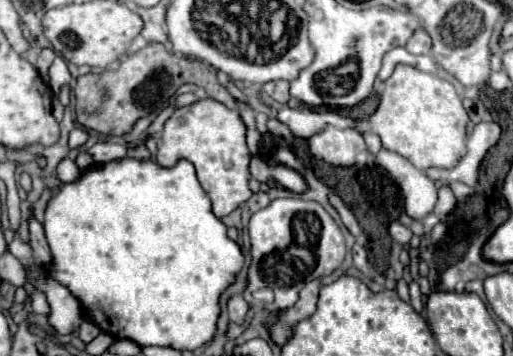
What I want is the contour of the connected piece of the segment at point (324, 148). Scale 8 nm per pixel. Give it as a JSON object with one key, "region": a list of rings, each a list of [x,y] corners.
{"region":[[[327,126],[323,132],[311,136],[307,140],[307,146],[313,158],[343,168],[353,166],[357,162],[357,156],[367,150],[363,136],[355,128],[339,130],[333,126]]]}

